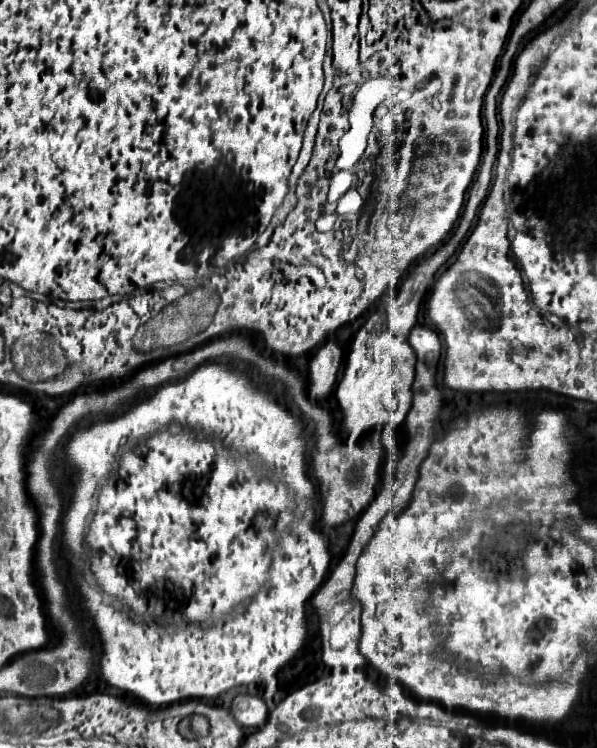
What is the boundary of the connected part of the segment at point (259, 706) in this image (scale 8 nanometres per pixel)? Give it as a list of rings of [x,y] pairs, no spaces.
[[[238,694],[232,702],[232,714],[242,726],[262,726],[268,718],[268,708],[256,696]]]

